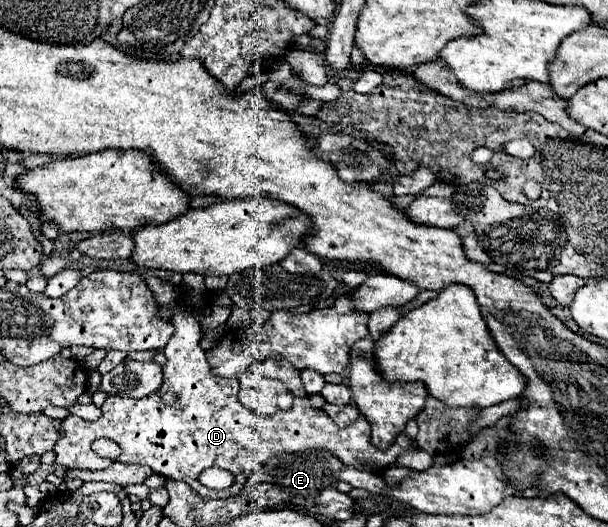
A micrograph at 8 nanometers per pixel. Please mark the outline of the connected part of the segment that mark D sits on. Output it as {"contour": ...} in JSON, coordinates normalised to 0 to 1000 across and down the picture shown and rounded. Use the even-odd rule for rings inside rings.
{"contour":[[[301,588],[281,607],[288,615],[288,634],[268,664],[275,687],[268,691],[265,736],[232,759],[176,751],[176,759],[166,770],[166,789],[156,801],[143,801],[130,789],[110,789],[100,801],[100,831],[87,850],[87,858],[94,861],[94,880],[130,892],[179,888],[186,873],[166,869],[150,854],[153,835],[176,831],[192,839],[199,850],[199,861],[189,877],[238,880],[262,903],[308,915],[327,941],[337,945],[377,945],[387,941],[400,926],[406,903],[416,892],[429,888],[442,869],[449,869],[449,861],[538,854],[551,861],[567,884],[584,884],[590,892],[630,899],[640,884],[650,880],[660,858],[676,850],[676,839],[660,824],[653,827],[650,843],[640,846],[640,854],[620,854],[610,843],[607,801],[597,789],[587,801],[581,801],[581,808],[551,808],[531,778],[512,770],[508,751],[498,744],[492,706],[482,702],[475,687],[436,683],[419,691],[419,706],[429,706],[439,717],[456,717],[469,725],[472,736],[479,736],[479,744],[485,748],[479,778],[456,782],[449,789],[419,786],[416,778],[396,770],[396,763],[390,759],[390,717],[363,717],[347,706],[340,676],[327,657],[331,619],[324,611],[324,600],[311,588]],[[271,744],[288,744],[294,751],[294,763],[285,770],[268,767],[265,751]],[[350,884],[377,892],[387,903],[387,918],[363,934],[344,930],[334,918],[327,918],[324,903],[337,888]]]}

